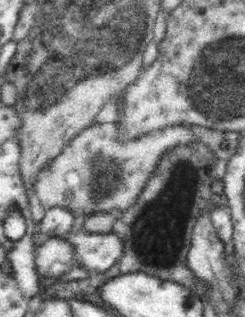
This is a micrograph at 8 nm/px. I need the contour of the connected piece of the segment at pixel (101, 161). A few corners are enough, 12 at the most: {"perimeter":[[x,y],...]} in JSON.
{"perimeter":[[91,124],[44,168],[44,210],[135,204],[157,161],[196,142],[181,124],[119,144]]}

